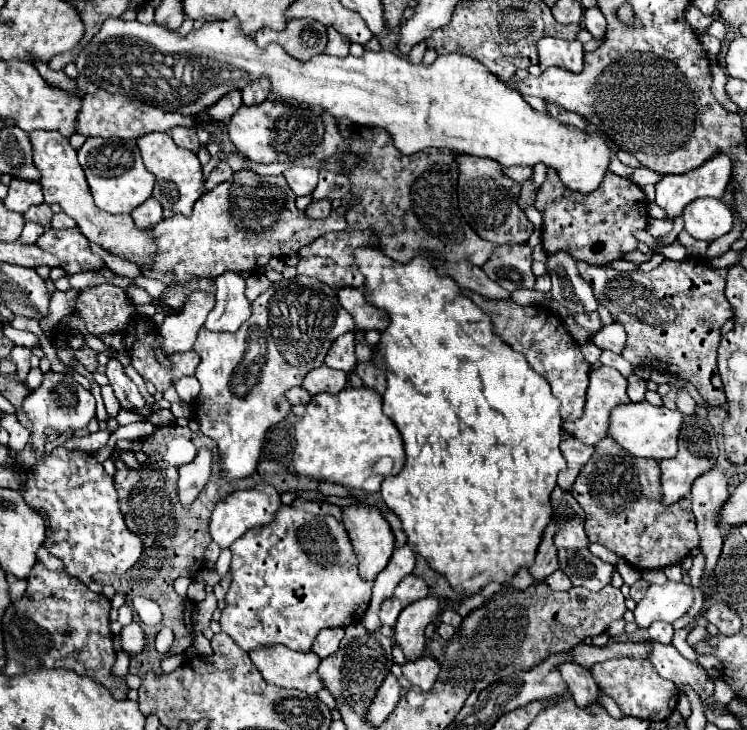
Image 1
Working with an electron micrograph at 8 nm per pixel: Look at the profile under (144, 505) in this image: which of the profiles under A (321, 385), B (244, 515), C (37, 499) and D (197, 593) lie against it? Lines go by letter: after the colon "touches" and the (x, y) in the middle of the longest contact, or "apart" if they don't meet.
A: apart
B: touches (209, 520)
C: touches (127, 529)
D: touches (190, 600)

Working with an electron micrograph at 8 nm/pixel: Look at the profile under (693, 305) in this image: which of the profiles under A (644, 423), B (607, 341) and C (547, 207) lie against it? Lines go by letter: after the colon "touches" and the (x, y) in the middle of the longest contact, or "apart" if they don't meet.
A: apart
B: touches (625, 333)
C: touches (593, 265)

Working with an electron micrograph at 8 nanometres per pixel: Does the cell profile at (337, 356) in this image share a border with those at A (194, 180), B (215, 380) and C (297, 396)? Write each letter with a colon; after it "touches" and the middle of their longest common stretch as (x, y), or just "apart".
A: apart
B: touches (332, 343)
C: apart

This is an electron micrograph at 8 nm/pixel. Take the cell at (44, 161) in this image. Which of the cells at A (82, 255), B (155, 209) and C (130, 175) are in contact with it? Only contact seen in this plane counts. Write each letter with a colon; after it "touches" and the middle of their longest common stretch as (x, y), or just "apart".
A: touches (82, 233)
B: touches (135, 224)
C: touches (91, 192)

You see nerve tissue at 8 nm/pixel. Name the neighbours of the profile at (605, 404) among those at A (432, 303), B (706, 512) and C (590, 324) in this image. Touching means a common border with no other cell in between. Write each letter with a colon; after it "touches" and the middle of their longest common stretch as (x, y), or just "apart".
A: touches (562, 429)
B: apart
C: apart

